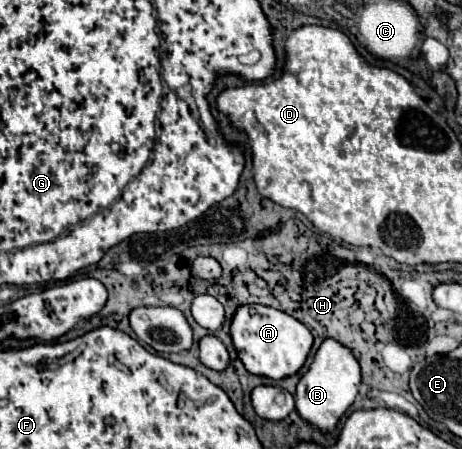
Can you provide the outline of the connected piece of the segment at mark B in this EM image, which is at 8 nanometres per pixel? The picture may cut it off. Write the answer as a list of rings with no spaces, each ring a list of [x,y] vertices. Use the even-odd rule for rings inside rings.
[[[325,338],[309,366],[309,370],[301,376],[295,394],[295,408],[301,418],[319,430],[331,430],[339,422],[339,418],[353,404],[361,384],[361,366],[353,356],[351,348],[343,346],[335,338]]]

